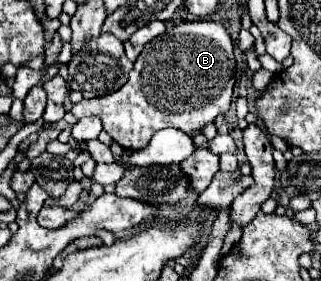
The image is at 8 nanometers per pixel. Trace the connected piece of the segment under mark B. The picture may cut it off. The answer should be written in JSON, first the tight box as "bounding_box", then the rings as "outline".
{"bounding_box":[72,20,236,150],"outline":[[[192,20],[192,22],[182,22],[174,26],[170,32],[164,32],[156,40],[148,42],[134,62],[134,68],[130,72],[128,82],[112,94],[100,96],[100,98],[90,98],[82,100],[72,108],[72,114],[76,118],[94,114],[100,116],[104,130],[112,136],[114,142],[118,142],[126,150],[142,150],[148,146],[150,138],[162,130],[162,128],[178,128],[186,132],[188,136],[198,136],[200,130],[206,124],[212,124],[216,116],[224,114],[230,108],[232,102],[232,88],[234,88],[234,78],[236,74],[236,60],[232,52],[232,40],[228,32],[224,30],[222,24],[218,22],[208,22],[208,20]]]}

